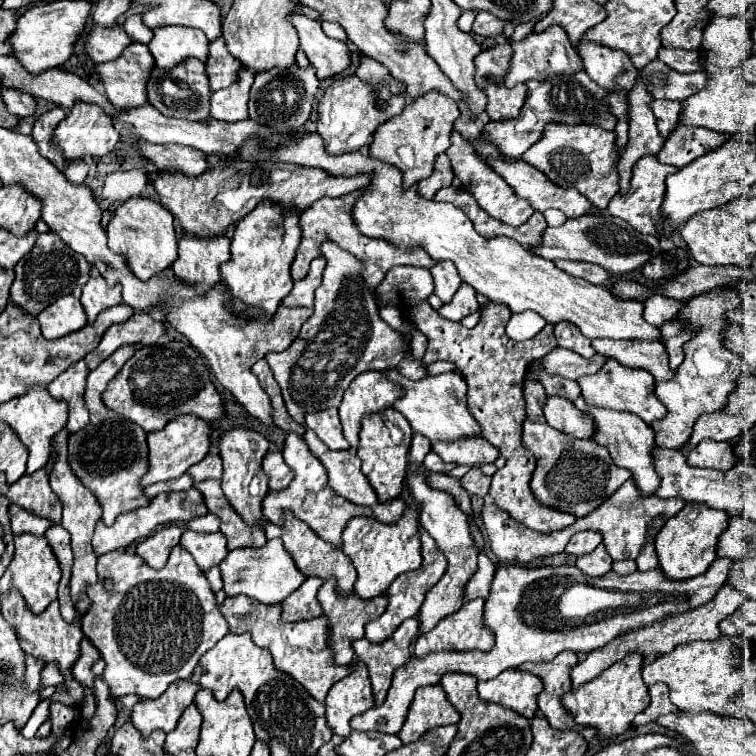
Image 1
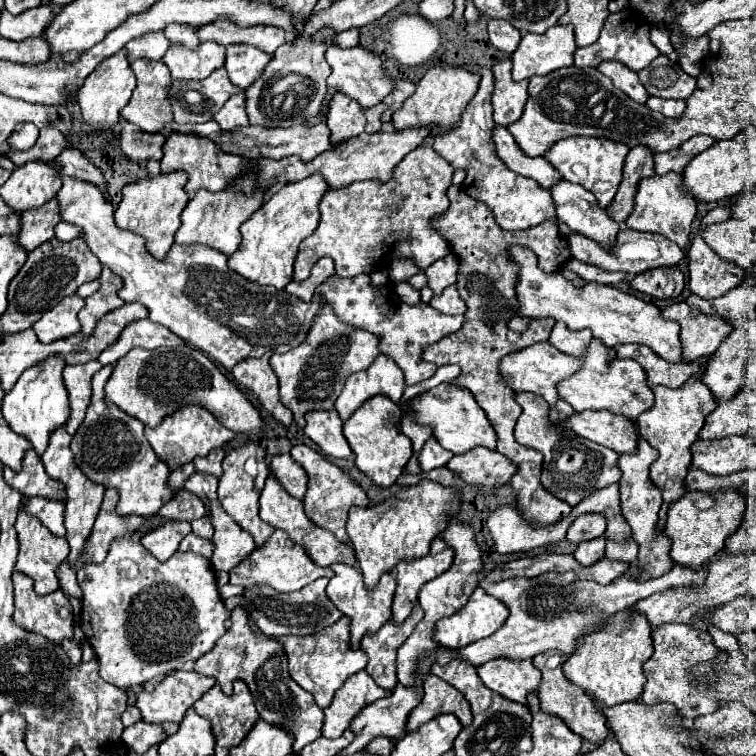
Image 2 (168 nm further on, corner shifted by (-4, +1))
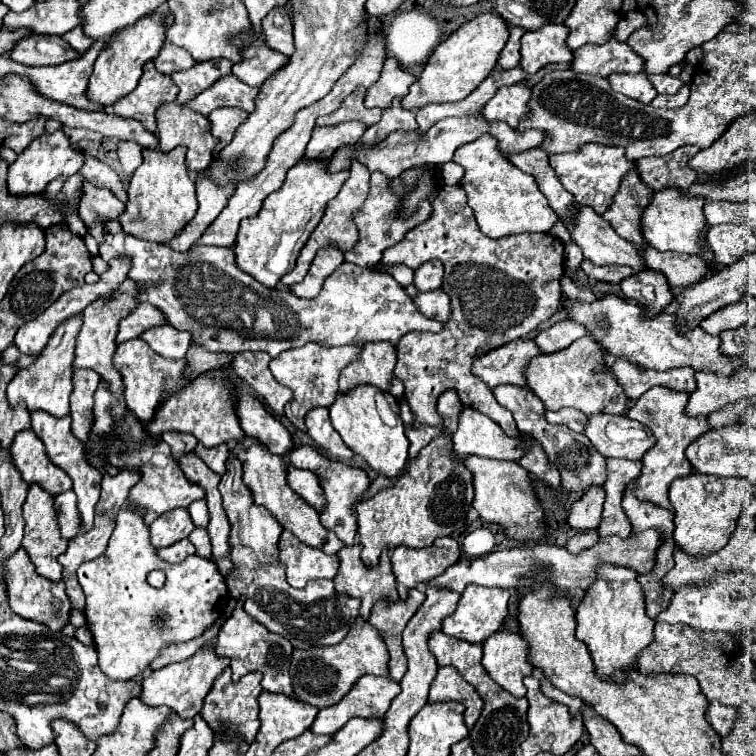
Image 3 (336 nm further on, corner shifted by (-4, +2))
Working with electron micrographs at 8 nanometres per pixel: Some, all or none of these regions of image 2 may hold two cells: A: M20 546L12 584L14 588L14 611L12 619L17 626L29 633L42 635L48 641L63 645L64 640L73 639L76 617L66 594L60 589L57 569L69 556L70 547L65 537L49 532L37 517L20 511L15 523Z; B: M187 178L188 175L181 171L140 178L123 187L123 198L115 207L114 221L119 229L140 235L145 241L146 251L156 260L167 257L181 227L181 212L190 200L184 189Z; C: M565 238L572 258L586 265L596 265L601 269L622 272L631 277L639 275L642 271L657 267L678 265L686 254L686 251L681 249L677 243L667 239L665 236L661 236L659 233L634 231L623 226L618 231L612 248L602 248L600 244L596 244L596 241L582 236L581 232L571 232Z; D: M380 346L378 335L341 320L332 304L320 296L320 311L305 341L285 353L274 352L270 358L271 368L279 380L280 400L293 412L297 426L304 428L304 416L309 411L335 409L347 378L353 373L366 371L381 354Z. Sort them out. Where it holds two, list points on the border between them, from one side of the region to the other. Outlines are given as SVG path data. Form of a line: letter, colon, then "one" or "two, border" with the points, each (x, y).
A: two, border (14, 572), (26, 574), (33, 581), (33, 589), (38, 594), (48, 594), (59, 589)
B: one
C: one
D: one

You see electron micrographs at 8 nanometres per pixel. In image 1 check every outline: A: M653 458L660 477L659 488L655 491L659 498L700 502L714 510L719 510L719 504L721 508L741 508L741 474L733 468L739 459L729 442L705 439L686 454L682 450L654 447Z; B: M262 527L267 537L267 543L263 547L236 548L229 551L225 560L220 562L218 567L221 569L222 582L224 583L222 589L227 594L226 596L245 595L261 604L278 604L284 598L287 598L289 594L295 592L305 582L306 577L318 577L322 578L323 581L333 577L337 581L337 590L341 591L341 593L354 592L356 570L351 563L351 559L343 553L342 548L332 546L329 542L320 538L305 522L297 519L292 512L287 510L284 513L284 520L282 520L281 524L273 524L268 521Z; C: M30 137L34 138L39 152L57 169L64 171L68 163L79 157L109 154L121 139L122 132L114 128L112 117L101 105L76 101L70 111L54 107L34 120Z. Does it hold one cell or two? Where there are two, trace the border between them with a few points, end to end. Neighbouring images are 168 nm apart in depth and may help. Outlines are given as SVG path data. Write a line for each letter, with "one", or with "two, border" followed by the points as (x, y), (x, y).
A: two, border (685, 454), (685, 459), (690, 465), (706, 468), (712, 467), (718, 470), (732, 468)
B: two, border (267, 539), (272, 537), (279, 538), (290, 553), (296, 567), (305, 577)
C: two, border (68, 111), (54, 128), (51, 140), (51, 143), (62, 151), (68, 162)

